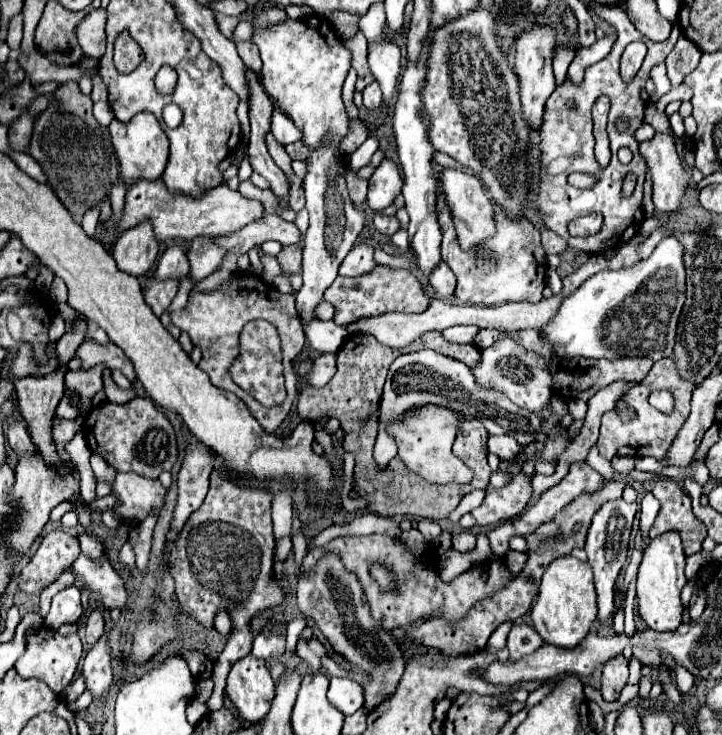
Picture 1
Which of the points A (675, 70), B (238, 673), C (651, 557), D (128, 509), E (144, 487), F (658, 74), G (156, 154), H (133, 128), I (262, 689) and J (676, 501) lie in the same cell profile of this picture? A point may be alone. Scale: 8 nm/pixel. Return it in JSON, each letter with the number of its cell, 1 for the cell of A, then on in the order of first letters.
{"A":1,"B":2,"C":3,"D":4,"E":4,"F":5,"G":6,"H":6,"I":2,"J":7}

